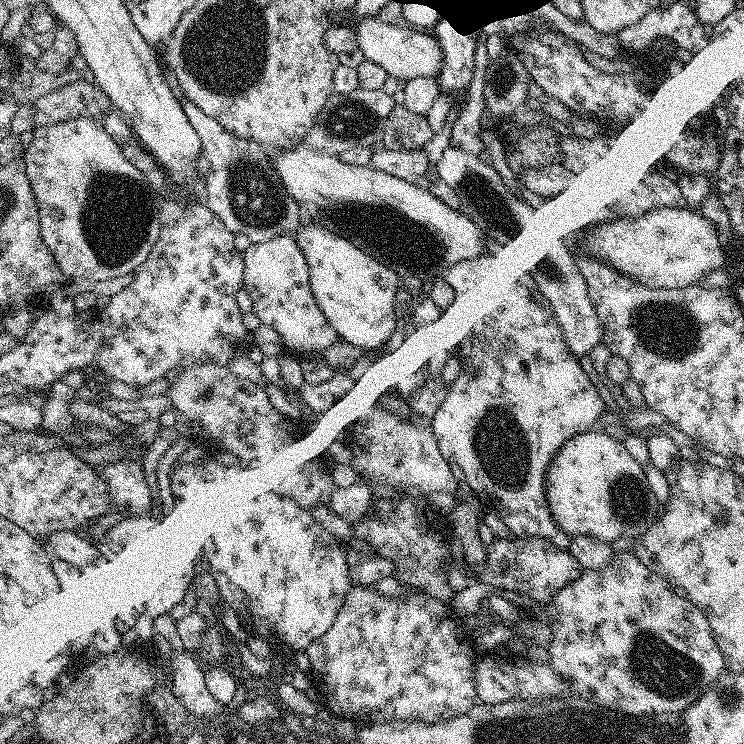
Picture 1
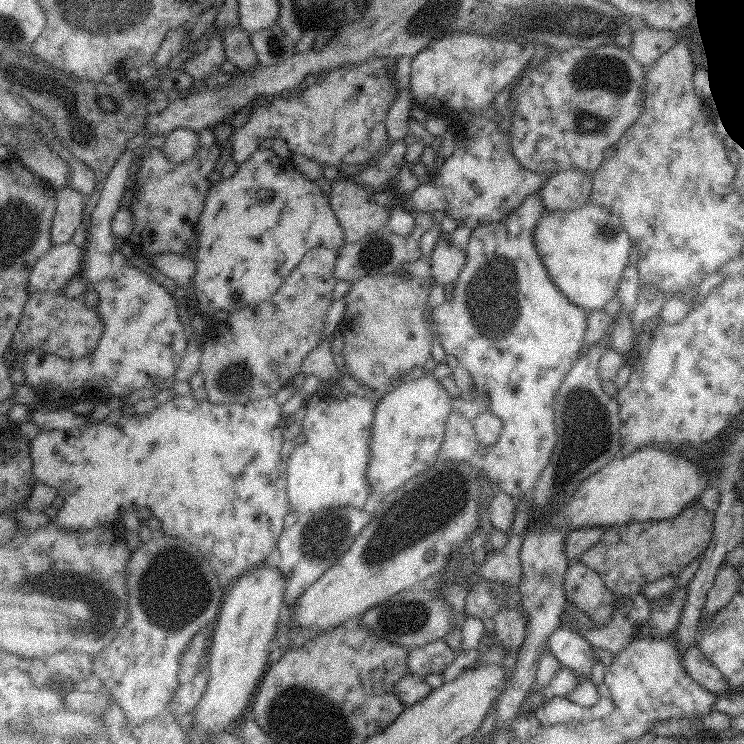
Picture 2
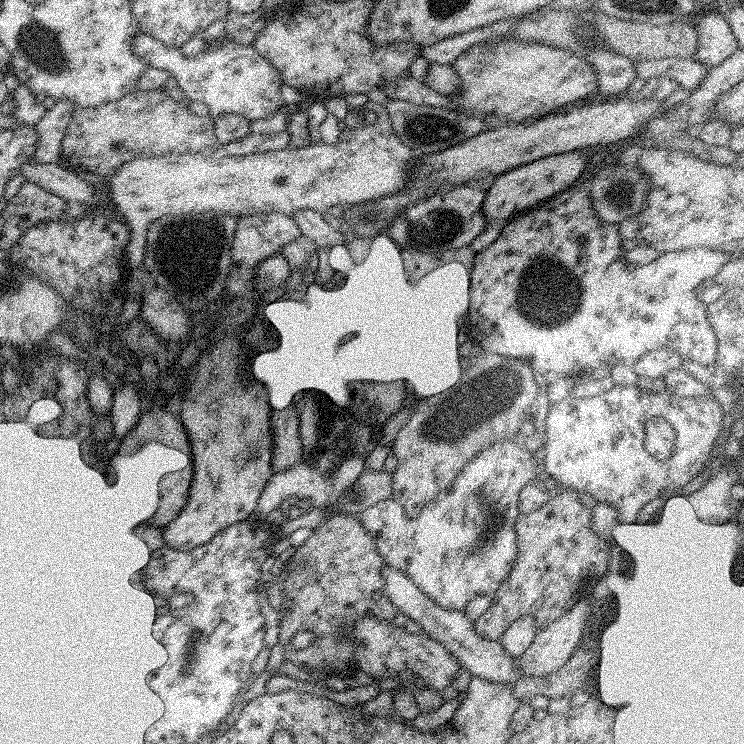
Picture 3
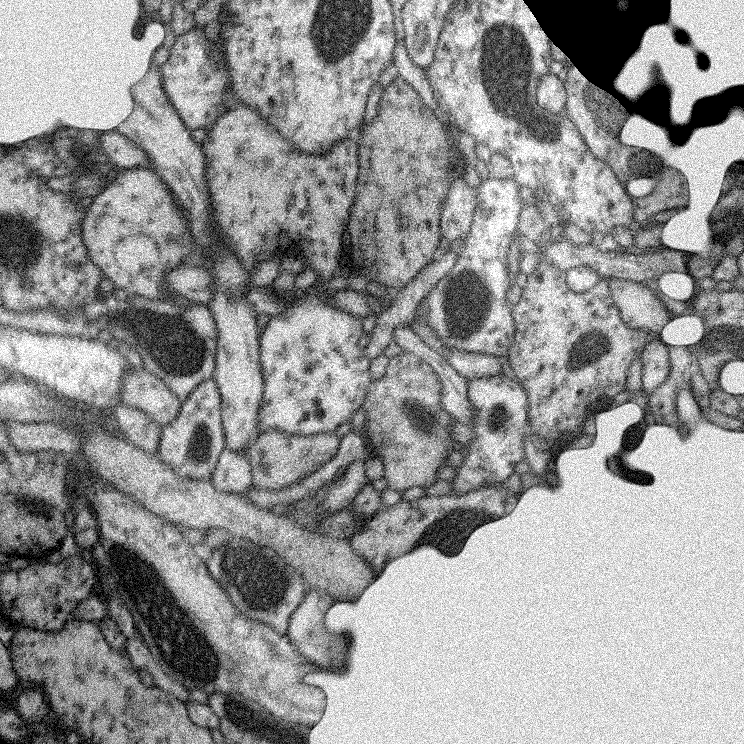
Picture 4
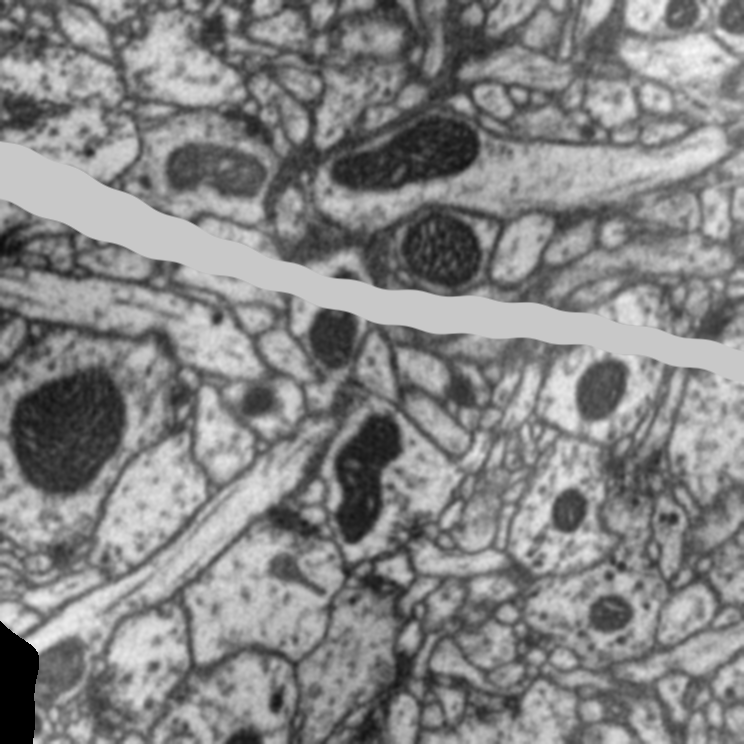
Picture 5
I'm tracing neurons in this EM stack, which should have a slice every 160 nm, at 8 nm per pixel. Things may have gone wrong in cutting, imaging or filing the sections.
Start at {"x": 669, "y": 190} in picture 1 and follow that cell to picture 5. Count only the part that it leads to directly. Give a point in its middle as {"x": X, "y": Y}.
{"x": 198, "y": 162}

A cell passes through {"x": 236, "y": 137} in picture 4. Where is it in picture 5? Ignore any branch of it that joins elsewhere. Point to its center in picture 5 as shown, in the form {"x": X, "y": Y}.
{"x": 271, "y": 589}

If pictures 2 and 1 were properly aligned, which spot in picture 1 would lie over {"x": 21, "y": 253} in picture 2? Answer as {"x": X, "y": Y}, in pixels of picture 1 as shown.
{"x": 15, "y": 559}

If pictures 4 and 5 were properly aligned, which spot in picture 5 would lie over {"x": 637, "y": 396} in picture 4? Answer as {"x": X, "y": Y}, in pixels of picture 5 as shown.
{"x": 685, "y": 581}

